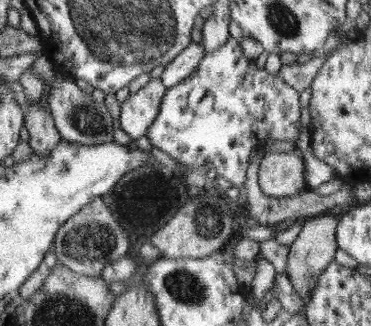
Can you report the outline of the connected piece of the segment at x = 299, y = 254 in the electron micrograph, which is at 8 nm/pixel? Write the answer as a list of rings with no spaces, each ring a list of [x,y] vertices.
[[[321,216],[315,218],[308,218],[302,223],[301,232],[293,244],[289,248],[289,255],[287,257],[286,274],[296,290],[297,298],[299,300],[298,306],[305,309],[309,296],[311,296],[311,289],[316,285],[316,280],[323,272],[324,268],[334,260],[335,251],[338,250],[335,232],[337,229],[337,221],[339,218],[332,216]]]

